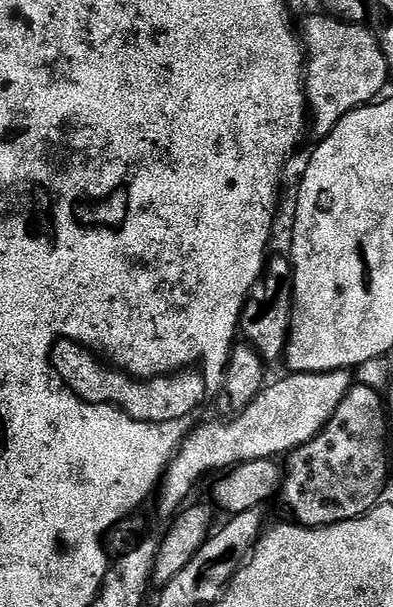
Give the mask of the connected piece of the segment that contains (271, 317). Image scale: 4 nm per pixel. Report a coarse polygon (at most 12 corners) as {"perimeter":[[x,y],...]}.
{"perimeter":[[271,256],[246,300],[245,344],[281,362],[290,341],[294,263]]}

